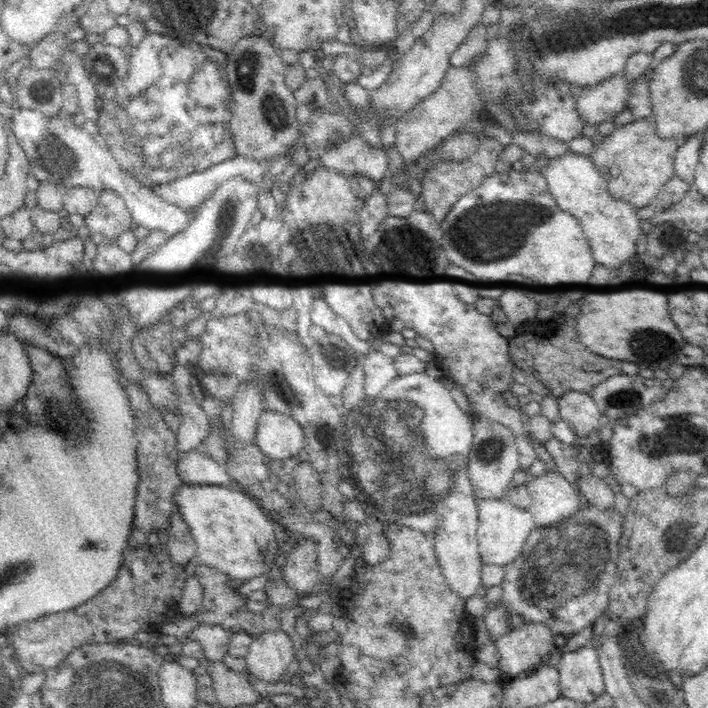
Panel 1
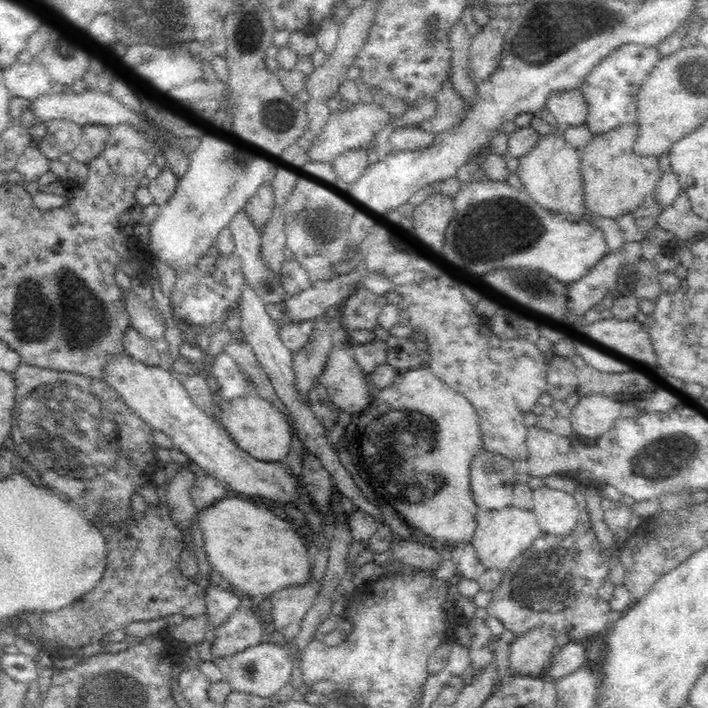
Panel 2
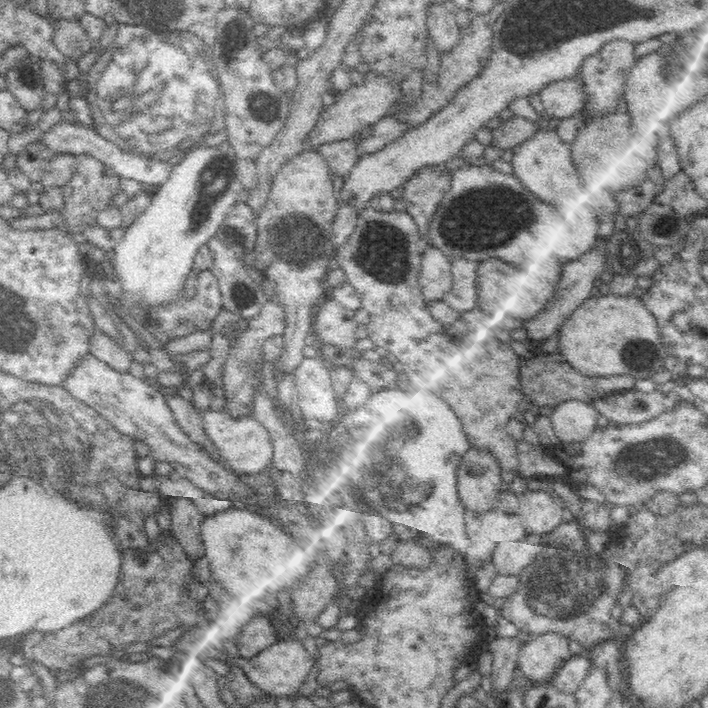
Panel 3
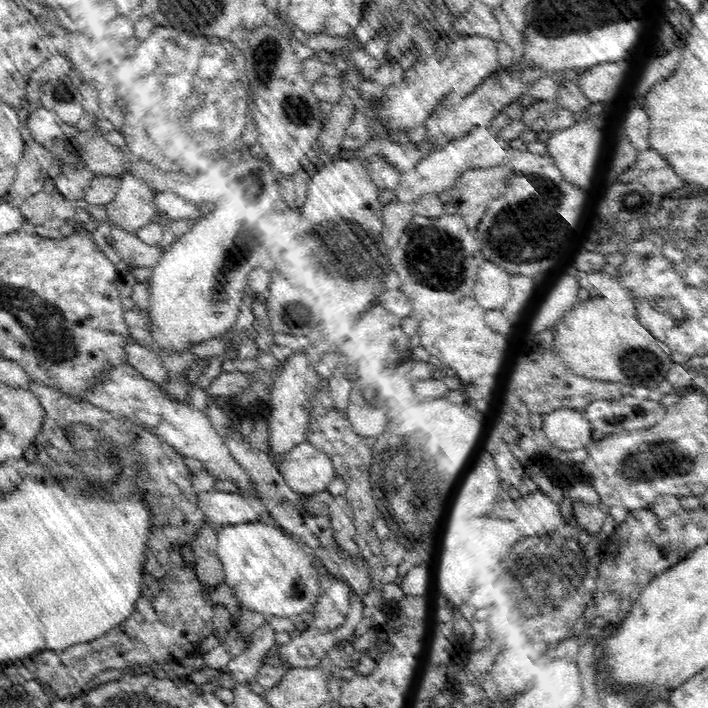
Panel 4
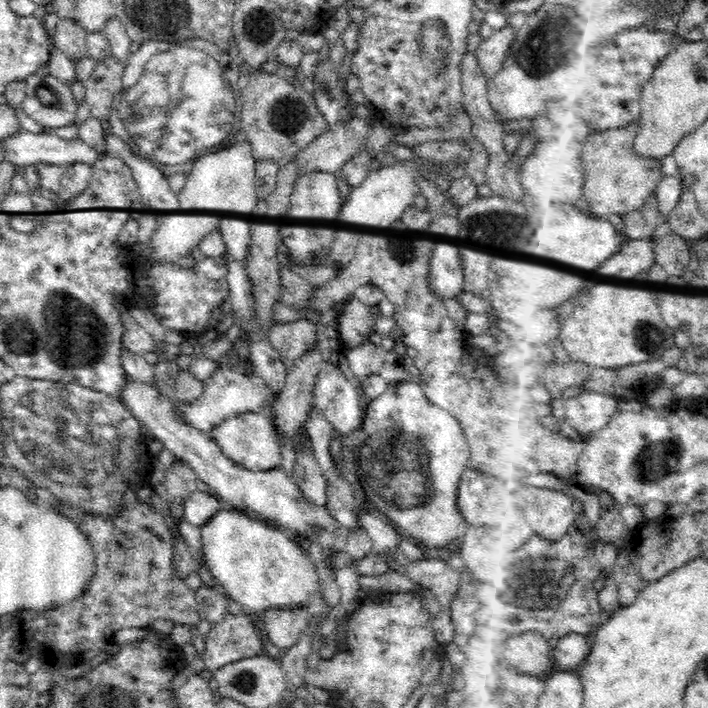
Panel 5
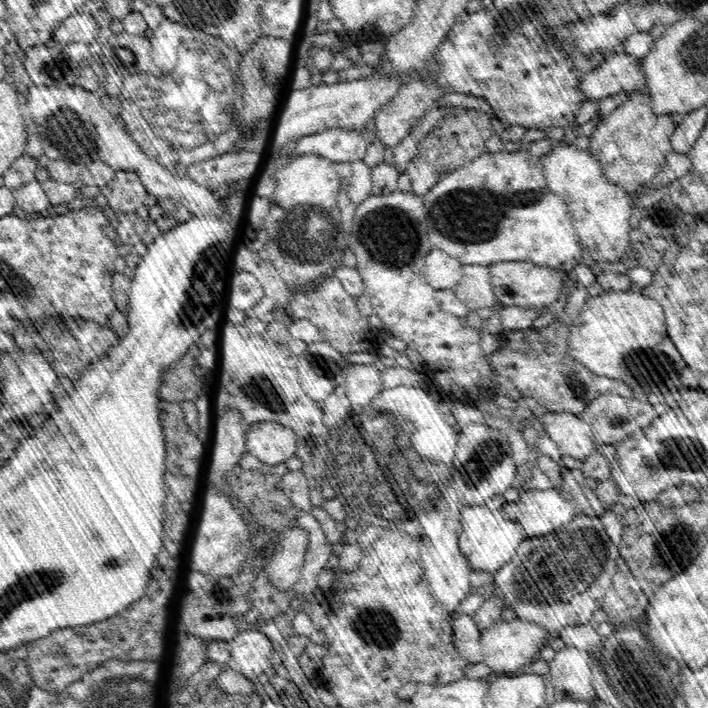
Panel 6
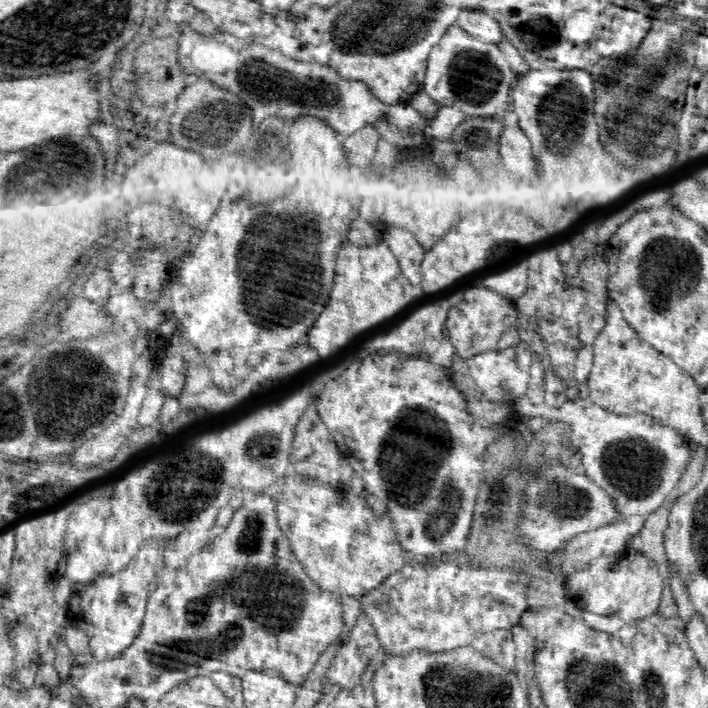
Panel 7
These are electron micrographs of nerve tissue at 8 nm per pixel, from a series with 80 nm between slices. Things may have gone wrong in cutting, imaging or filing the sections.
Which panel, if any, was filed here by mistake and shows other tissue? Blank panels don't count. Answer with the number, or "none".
7

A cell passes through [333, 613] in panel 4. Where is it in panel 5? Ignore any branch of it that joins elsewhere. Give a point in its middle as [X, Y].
[285, 628]

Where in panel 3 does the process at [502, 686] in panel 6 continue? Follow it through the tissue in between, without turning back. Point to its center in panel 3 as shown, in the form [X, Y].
[572, 675]

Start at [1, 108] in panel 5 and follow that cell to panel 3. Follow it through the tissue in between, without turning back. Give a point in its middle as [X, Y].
[7, 113]

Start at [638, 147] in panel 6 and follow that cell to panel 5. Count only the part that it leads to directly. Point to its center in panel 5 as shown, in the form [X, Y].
[617, 182]

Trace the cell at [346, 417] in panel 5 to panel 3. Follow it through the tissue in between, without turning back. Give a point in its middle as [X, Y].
[319, 400]

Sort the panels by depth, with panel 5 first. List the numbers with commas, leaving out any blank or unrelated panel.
5, 2, 3, 4, 1, 6

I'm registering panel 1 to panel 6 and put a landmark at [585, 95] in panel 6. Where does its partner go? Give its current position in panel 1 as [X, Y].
[594, 112]

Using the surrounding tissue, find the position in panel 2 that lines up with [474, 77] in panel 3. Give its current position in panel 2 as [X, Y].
[486, 85]

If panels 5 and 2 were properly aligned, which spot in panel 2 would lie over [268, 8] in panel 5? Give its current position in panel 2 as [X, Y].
[263, 5]

